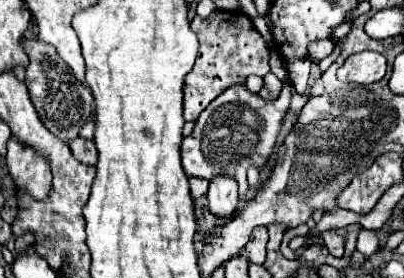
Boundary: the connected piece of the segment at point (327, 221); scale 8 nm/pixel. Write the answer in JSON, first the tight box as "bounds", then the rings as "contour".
{"bounds":[309,210,363,236],"contour":[[[331,210],[331,212],[325,212],[323,218],[317,222],[317,226],[309,232],[311,236],[321,236],[323,232],[327,230],[337,230],[337,228],[345,228],[349,224],[355,224],[355,222],[363,222],[363,216],[355,214],[355,212],[349,212],[349,210]]]}

